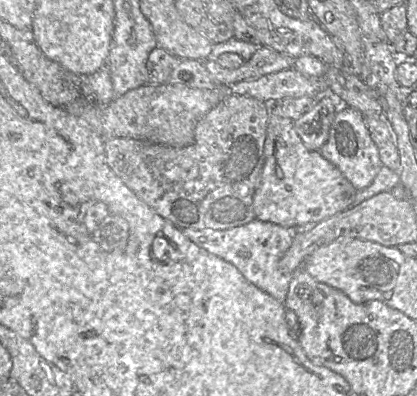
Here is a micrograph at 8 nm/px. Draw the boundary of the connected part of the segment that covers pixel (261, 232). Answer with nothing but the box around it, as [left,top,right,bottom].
[180,219,295,302]

